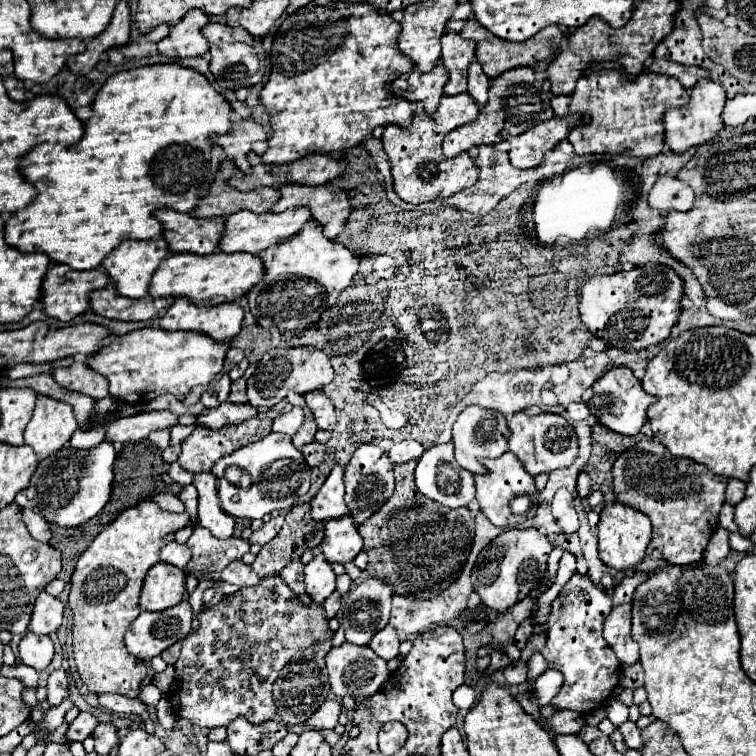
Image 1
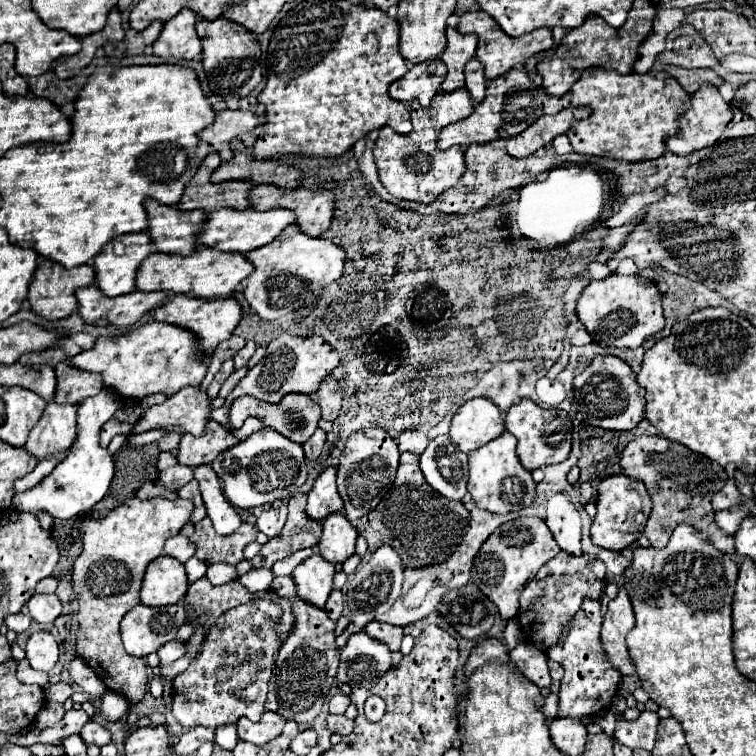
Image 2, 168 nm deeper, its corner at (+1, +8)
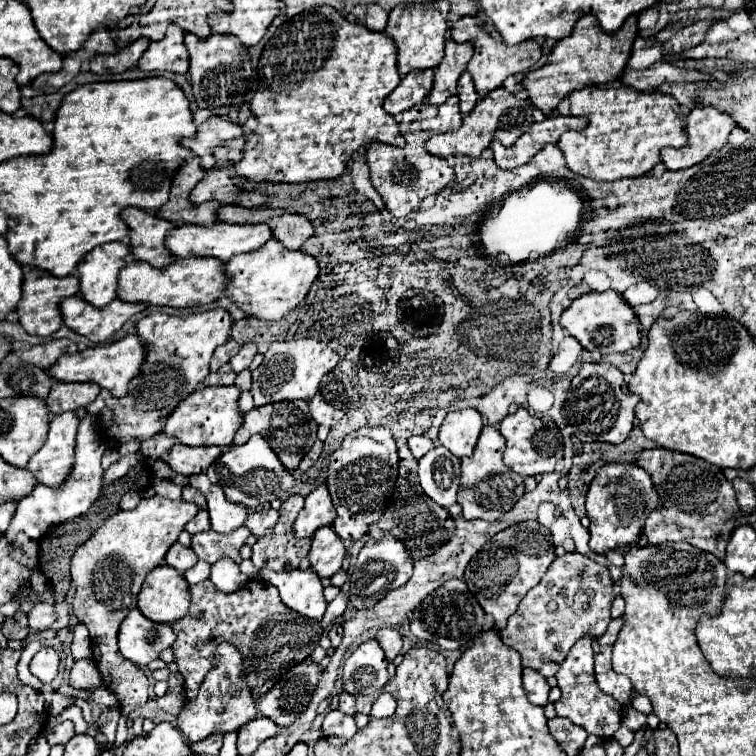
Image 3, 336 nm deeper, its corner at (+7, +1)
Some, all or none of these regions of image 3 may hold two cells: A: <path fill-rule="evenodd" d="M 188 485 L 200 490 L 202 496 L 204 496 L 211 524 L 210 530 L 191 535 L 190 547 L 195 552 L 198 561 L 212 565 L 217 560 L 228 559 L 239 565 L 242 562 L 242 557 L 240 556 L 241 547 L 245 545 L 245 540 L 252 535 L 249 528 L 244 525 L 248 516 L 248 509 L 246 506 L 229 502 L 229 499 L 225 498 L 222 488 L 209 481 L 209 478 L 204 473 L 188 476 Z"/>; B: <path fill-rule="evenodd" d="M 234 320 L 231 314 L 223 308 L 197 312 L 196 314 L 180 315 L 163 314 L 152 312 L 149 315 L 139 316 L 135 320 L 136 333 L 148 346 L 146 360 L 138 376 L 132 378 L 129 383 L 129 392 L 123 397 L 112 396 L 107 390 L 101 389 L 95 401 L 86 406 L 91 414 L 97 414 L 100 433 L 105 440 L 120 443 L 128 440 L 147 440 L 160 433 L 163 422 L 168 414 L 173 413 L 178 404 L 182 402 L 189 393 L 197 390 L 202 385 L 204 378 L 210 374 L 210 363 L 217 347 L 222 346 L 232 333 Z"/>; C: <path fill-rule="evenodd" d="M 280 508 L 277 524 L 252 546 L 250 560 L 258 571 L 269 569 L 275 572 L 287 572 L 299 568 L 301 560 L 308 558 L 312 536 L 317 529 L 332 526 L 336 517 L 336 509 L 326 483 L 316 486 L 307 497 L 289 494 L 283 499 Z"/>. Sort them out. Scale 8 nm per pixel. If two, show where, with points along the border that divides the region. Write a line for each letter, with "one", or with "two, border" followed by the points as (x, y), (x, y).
A: two, border (243, 525), (227, 534), (218, 533), (213, 529), (210, 530)
B: one
C: two, border (305, 497), (302, 507), (292, 524), (292, 529), (297, 537), (311, 537)

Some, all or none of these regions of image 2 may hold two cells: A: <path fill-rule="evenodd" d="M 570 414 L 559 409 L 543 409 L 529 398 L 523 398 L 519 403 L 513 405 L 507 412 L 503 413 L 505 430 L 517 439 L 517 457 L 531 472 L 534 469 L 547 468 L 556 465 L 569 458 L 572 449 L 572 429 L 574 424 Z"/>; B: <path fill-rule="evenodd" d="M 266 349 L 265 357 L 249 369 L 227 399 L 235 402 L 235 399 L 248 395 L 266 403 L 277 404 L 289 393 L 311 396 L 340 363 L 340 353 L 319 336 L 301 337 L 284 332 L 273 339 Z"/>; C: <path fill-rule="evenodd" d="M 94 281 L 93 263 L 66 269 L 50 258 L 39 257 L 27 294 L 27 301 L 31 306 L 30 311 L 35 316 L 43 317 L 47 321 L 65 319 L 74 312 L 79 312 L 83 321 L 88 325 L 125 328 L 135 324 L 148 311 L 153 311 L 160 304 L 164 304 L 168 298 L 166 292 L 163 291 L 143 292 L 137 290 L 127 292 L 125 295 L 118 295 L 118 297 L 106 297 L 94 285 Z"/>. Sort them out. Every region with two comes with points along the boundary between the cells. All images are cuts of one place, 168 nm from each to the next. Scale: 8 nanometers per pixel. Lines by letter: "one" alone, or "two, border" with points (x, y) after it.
A: one
B: one
C: two, border (93, 284), (80, 287), (74, 293), (78, 311)

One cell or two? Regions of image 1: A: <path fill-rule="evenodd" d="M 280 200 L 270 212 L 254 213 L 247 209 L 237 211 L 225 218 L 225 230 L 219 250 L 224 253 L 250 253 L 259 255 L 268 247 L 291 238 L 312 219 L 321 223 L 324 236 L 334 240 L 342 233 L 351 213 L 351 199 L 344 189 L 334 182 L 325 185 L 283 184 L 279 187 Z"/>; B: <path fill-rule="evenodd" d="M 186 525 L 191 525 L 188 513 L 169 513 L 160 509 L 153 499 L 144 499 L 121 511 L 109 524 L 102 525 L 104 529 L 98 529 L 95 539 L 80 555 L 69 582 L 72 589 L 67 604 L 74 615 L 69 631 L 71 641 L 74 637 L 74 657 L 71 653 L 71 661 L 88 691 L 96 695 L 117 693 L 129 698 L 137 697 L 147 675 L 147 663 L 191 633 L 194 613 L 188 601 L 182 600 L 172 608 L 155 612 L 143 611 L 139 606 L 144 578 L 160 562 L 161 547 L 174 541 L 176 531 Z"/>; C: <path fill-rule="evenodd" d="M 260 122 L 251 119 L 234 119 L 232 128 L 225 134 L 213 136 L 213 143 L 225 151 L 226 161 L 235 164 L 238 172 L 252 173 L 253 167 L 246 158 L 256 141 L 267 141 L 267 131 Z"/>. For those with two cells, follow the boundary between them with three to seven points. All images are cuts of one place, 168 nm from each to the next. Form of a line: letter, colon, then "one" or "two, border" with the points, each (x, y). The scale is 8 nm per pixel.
A: two, border (271, 211), (284, 210), (289, 206), (305, 206), (313, 218)
B: two, border (141, 610), (127, 627), (124, 633), (124, 643), (132, 654), (146, 663)
C: one

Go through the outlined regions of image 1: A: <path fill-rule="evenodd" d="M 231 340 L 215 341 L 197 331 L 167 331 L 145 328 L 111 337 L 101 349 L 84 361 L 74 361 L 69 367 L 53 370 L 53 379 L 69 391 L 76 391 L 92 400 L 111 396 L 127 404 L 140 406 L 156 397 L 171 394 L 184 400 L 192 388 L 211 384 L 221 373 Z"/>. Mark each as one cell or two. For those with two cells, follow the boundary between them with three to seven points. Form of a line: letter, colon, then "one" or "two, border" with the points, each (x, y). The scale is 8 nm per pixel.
A: two, border (86, 363), (107, 380), (109, 395)

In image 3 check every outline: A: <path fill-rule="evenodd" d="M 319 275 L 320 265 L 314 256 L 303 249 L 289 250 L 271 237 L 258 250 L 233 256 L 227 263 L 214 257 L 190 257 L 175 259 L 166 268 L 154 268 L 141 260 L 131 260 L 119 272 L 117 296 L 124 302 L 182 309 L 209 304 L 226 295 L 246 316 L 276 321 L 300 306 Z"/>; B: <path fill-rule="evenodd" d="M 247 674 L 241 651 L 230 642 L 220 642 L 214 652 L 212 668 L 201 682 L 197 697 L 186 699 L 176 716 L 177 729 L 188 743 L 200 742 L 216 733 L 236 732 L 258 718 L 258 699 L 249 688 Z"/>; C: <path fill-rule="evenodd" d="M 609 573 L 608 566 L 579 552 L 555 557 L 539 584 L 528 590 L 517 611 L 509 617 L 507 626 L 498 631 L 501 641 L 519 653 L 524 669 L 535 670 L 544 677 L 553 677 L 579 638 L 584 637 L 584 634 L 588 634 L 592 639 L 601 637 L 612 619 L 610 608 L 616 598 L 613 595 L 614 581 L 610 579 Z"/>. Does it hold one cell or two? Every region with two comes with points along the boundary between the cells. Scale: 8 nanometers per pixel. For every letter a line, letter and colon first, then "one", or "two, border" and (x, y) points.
A: two, border (225, 263), (224, 270), (229, 277), (229, 281), (224, 289), (225, 294)
B: one
C: one

